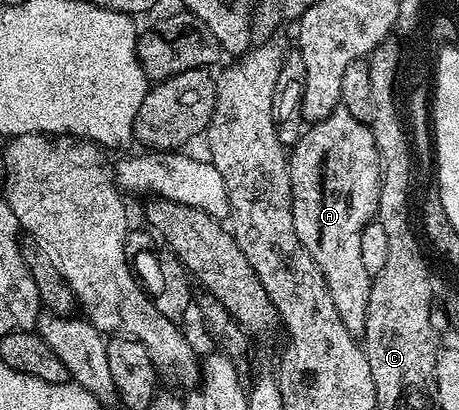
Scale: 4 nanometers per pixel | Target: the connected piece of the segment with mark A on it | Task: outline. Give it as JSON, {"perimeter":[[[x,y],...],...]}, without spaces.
{"perimeter":[[[340,106],[323,120],[314,121],[304,131],[299,141],[290,149],[287,170],[291,183],[293,230],[297,230],[297,238],[301,238],[313,262],[317,262],[325,278],[329,298],[333,298],[333,306],[337,306],[341,322],[345,322],[345,330],[349,330],[357,338],[362,337],[373,277],[361,262],[361,230],[365,230],[365,226],[376,219],[379,210],[383,162],[379,159],[377,142],[368,125],[353,118],[349,110]]]}

